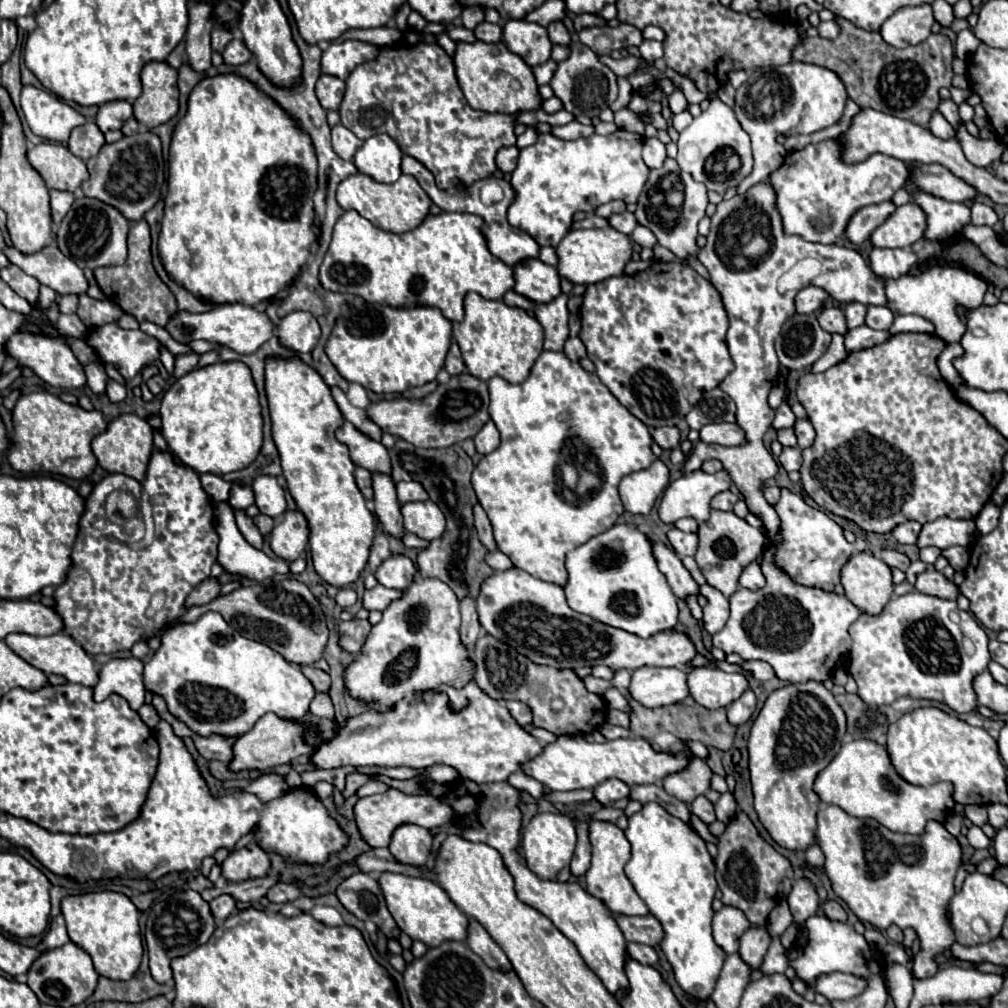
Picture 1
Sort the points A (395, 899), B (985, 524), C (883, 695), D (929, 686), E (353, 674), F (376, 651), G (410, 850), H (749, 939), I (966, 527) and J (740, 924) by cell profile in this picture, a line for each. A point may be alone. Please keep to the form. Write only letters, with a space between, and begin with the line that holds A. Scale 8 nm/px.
A
B
C D
E F
G
H
I
J

